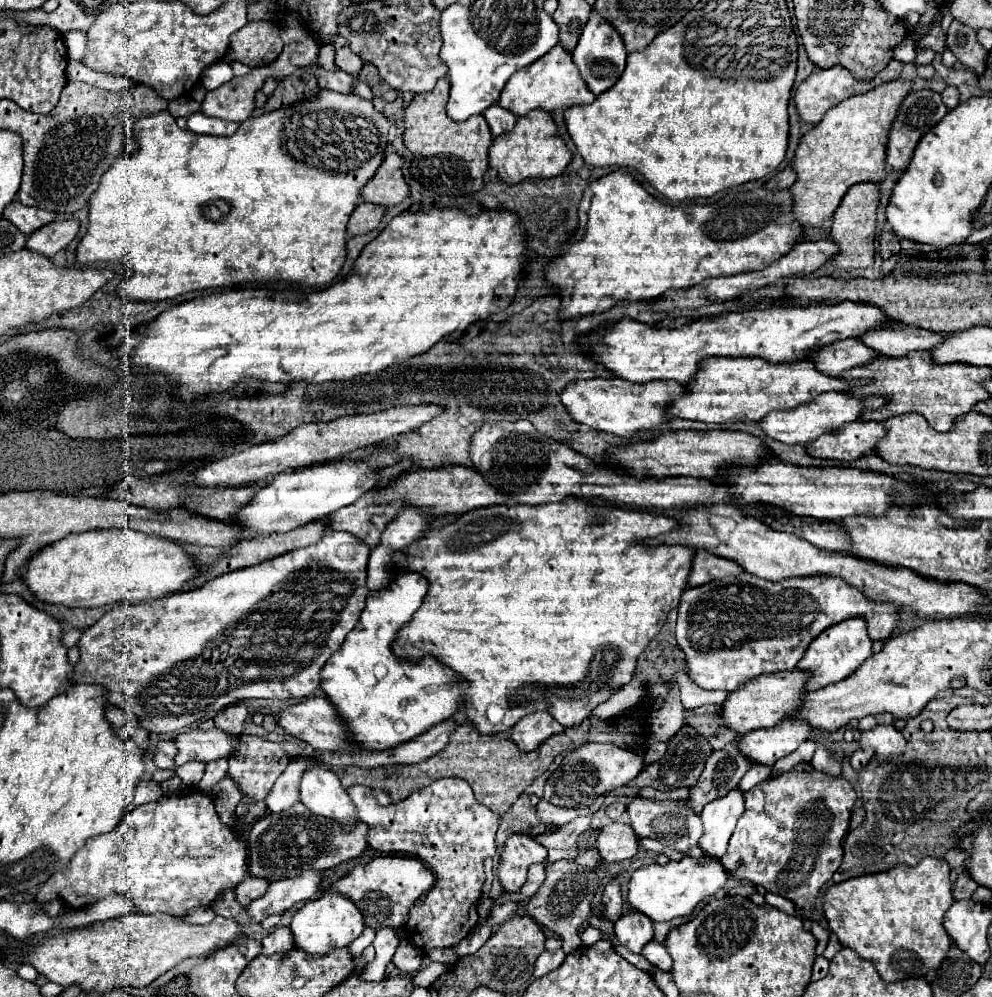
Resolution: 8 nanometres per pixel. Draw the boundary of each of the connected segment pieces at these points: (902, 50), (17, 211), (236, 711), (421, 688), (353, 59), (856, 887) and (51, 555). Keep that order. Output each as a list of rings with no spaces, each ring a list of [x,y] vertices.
[[[907,36],[895,50],[893,50],[893,58],[901,60],[901,62],[915,62],[915,42],[911,36]]]
[[[13,200],[3,214],[7,220],[11,220],[23,234],[33,234],[35,230],[51,224],[55,220],[53,212],[41,210],[41,208],[33,208],[33,206],[25,206],[19,200]]]
[[[233,704],[233,706],[225,708],[225,710],[221,710],[213,718],[213,722],[215,722],[217,728],[229,732],[232,736],[239,736],[241,735],[241,728],[243,728],[243,722],[245,722],[247,716],[249,716],[249,710],[243,704]]]
[[[407,572],[397,576],[389,586],[383,590],[369,592],[367,596],[367,606],[351,634],[347,634],[343,646],[331,656],[331,662],[321,670],[321,682],[319,688],[325,692],[325,698],[341,712],[341,720],[349,728],[349,738],[357,742],[359,748],[363,750],[387,750],[395,748],[435,724],[447,720],[453,716],[453,712],[459,710],[461,698],[459,694],[465,690],[465,684],[453,674],[453,670],[447,670],[443,664],[435,662],[435,658],[427,656],[421,662],[399,662],[399,658],[391,652],[391,642],[397,634],[397,630],[411,620],[413,612],[421,606],[423,596],[427,592],[427,580],[415,572]]]
[[[339,36],[339,38],[335,40],[335,52],[337,52],[335,62],[337,62],[337,66],[339,66],[343,72],[353,74],[353,76],[359,74],[359,70],[361,70],[361,66],[363,66],[363,60],[361,60],[361,56],[357,56],[357,54],[351,52],[349,42],[347,42],[343,36]]]
[[[923,858],[915,866],[897,864],[885,872],[865,874],[833,884],[823,894],[823,916],[829,922],[829,930],[839,936],[839,942],[847,948],[853,948],[861,958],[873,962],[883,980],[887,978],[905,980],[905,978],[921,978],[931,968],[941,966],[951,946],[951,938],[949,934],[945,934],[941,922],[943,914],[949,910],[951,904],[953,896],[951,896],[949,864],[941,858]]]
[[[111,528],[69,534],[63,540],[41,548],[31,556],[21,576],[31,594],[45,604],[63,604],[71,608],[97,608],[117,600],[151,602],[179,592],[187,582],[199,576],[193,560],[171,540],[143,532]]]

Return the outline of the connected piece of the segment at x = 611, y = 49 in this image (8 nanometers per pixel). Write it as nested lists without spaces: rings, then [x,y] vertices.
[[[591,12],[589,22],[579,38],[579,44],[573,50],[573,62],[579,66],[583,80],[587,82],[589,90],[595,96],[609,90],[621,78],[621,74],[625,70],[625,58],[627,58],[627,50],[625,50],[625,44],[621,40],[619,32],[611,24],[607,24],[607,20],[599,12]]]

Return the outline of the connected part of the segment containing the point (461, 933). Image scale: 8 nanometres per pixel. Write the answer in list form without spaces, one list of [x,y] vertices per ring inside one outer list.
[[[461,778],[435,780],[431,786],[389,806],[379,806],[369,786],[351,786],[347,792],[357,806],[361,820],[369,826],[367,844],[373,850],[415,856],[435,874],[435,886],[421,904],[411,908],[405,932],[417,938],[409,940],[425,952],[457,946],[479,922],[477,902],[485,882],[483,860],[493,858],[497,852],[495,834],[499,816],[477,804],[471,786]]]

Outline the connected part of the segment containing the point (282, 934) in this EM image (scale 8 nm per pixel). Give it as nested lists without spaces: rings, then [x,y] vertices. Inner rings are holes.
[[[277,926],[271,934],[263,938],[263,954],[271,956],[277,952],[287,952],[295,948],[295,942],[291,942],[291,930],[285,926]]]

